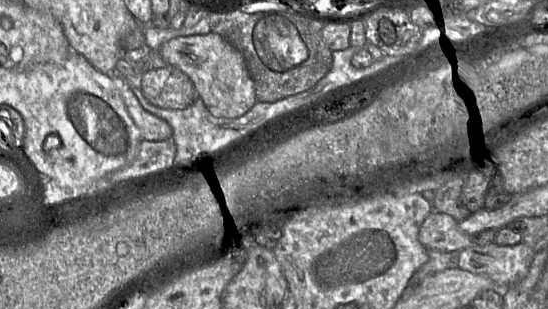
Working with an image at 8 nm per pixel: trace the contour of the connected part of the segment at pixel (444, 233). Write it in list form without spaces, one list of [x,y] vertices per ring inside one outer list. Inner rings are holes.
[[[432,211],[422,223],[418,239],[427,251],[459,252],[472,245],[471,235],[463,232],[450,215]]]

